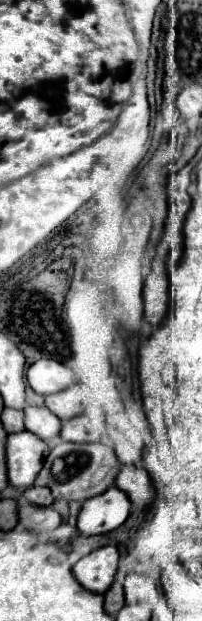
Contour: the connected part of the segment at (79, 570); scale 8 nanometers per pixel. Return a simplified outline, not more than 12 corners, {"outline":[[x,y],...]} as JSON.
{"outline":[[108,545],[82,557],[74,577],[94,593],[106,593],[118,567],[118,551]]}

